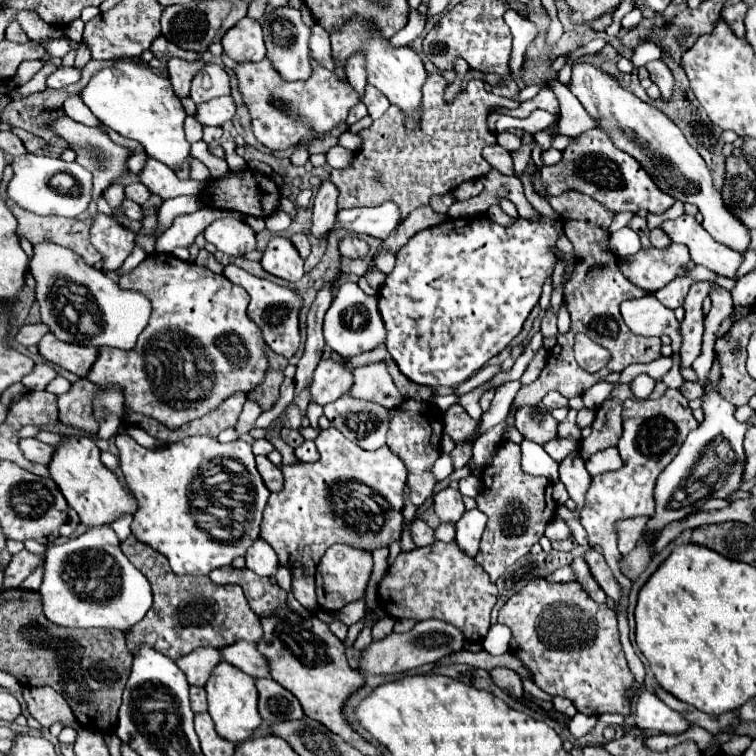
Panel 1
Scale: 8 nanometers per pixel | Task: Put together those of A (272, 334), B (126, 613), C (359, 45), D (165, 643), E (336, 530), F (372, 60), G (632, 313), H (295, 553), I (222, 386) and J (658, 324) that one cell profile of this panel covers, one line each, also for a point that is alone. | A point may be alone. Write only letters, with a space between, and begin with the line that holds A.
A
B
C F
D
E H
G J
I

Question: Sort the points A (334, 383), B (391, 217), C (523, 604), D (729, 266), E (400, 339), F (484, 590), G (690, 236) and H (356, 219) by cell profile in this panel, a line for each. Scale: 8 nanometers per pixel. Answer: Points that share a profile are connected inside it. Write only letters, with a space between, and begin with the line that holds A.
A
B H
C
D G
E
F

